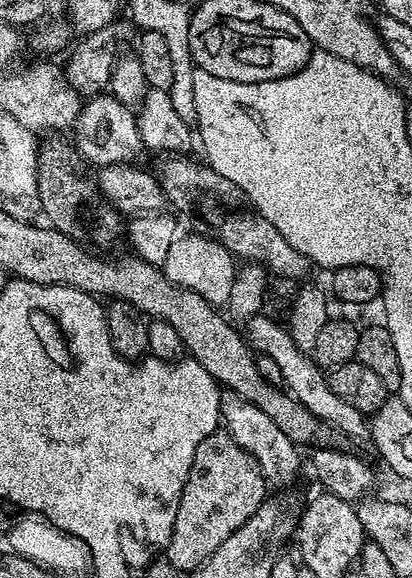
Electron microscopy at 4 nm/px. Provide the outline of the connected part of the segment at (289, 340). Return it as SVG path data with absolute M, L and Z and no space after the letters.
M254 316L244 323L244 336L250 348L257 351L261 356L276 359L276 364L280 366L282 385L285 386L295 401L298 401L304 407L308 407L308 411L312 411L312 415L316 415L322 421L336 427L342 432L343 438L350 440L351 437L354 441L369 442L371 440L370 422L367 414L360 412L356 407L352 407L352 403L344 403L344 399L340 399L336 395L336 391L332 391L330 378L324 372L322 366L316 365L313 356L308 355L306 351L301 350L296 345L289 328L283 322L281 325L280 322L264 316Z

